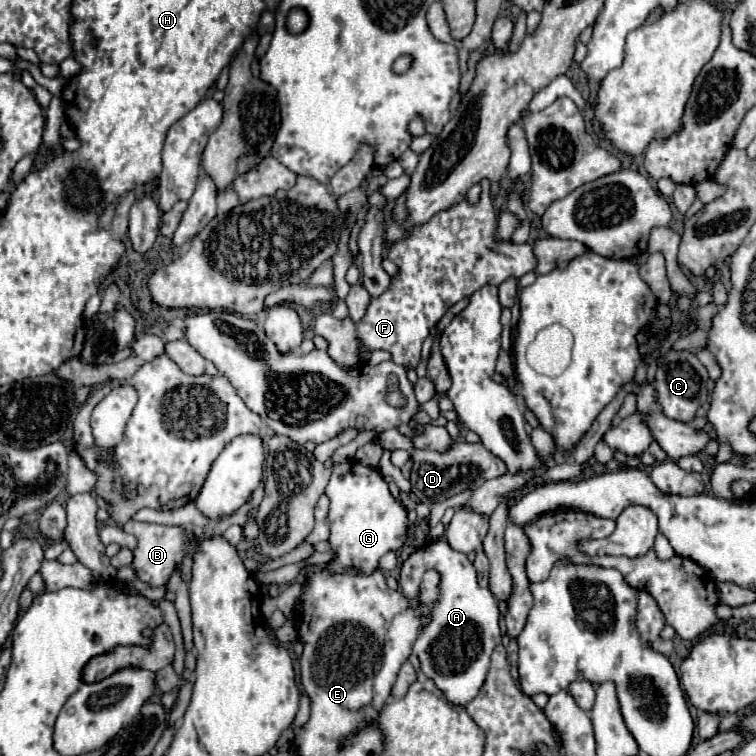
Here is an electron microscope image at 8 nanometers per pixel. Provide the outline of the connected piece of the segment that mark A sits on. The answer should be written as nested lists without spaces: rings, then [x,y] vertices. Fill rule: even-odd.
[[[432,541],[422,545],[402,563],[398,583],[410,603],[418,603],[420,579],[428,569],[436,569],[442,575],[440,599],[432,609],[430,623],[422,629],[414,643],[414,653],[424,675],[444,691],[446,699],[450,703],[466,705],[478,695],[490,667],[490,655],[502,639],[498,625],[498,601],[490,591],[478,585],[474,565],[466,555],[454,551],[446,541]]]

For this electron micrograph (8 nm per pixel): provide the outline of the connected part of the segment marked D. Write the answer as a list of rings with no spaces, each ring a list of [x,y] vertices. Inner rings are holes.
[[[456,441],[452,445],[452,449],[448,449],[446,453],[414,449],[412,451],[412,459],[414,459],[412,477],[410,477],[412,491],[418,497],[418,501],[428,503],[428,505],[446,501],[446,499],[450,499],[452,495],[456,495],[460,491],[476,489],[484,481],[496,479],[496,477],[500,477],[500,475],[506,473],[506,463],[502,459],[498,459],[496,455],[492,455],[482,443],[470,445],[470,443]],[[474,469],[478,469],[478,471],[474,471]]]

